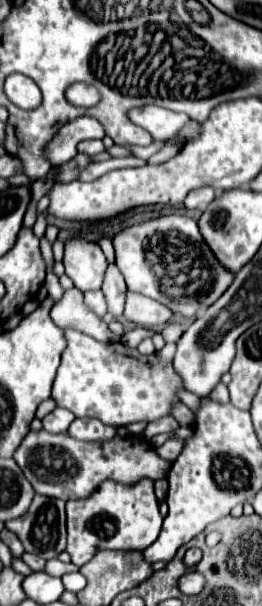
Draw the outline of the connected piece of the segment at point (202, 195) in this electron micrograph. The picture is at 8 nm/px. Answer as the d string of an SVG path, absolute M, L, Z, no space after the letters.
M205 187L205 189L195 189L187 195L185 199L185 207L187 209L205 209L209 201L215 199L215 191L211 187Z

